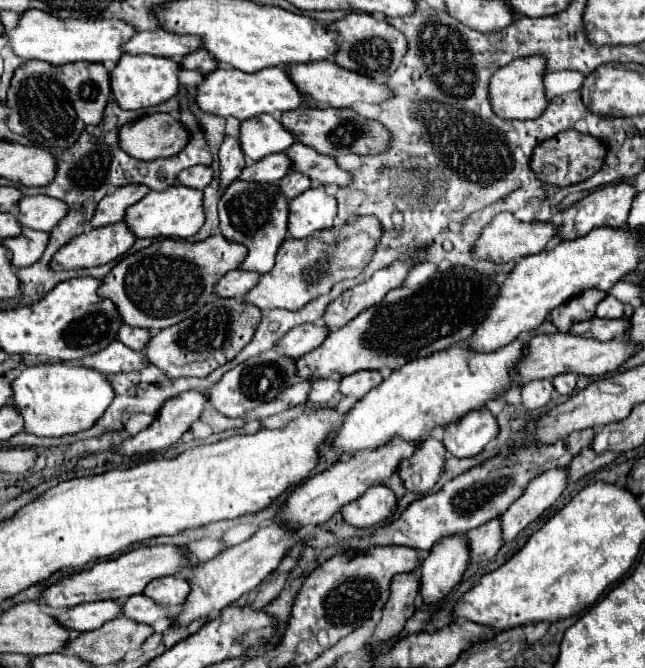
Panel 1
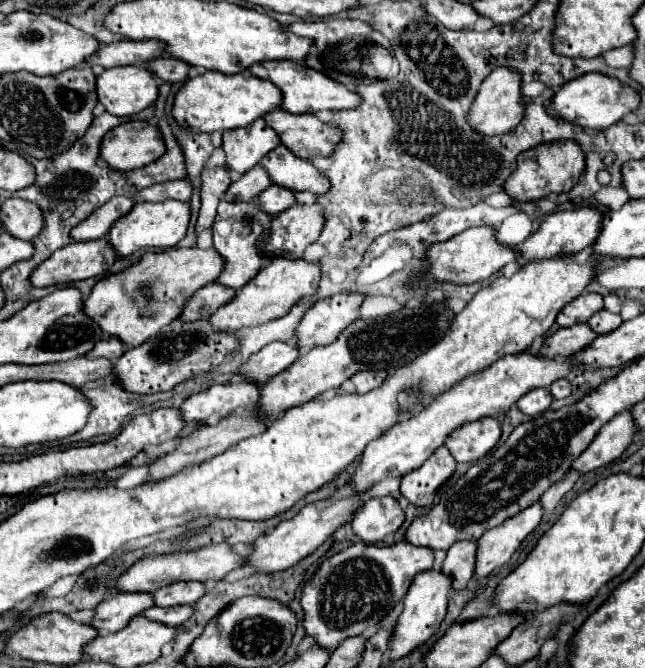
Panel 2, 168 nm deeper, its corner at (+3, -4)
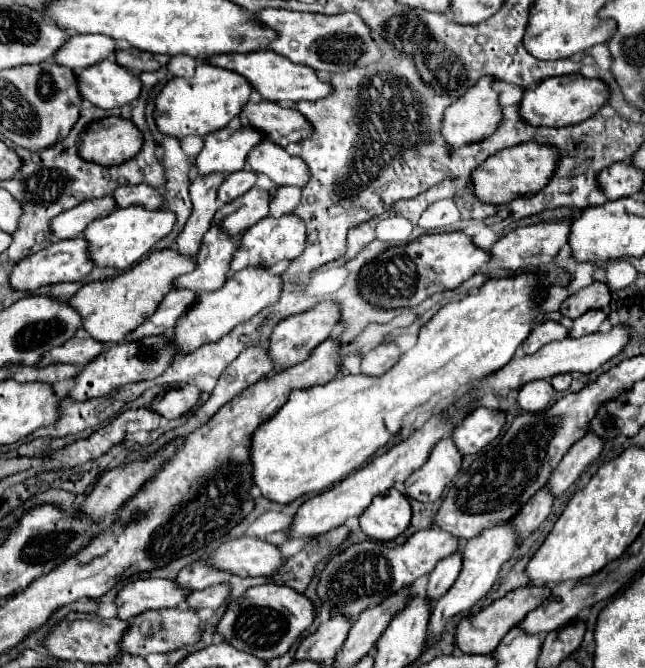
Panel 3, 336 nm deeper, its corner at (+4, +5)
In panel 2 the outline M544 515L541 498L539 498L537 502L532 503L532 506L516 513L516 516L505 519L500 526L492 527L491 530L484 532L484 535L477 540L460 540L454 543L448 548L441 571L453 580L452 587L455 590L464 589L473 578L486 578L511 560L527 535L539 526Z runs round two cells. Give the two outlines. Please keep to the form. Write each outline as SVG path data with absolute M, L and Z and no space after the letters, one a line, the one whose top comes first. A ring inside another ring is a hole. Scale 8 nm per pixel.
M541 498L532 506L505 519L500 526L492 527L477 539L475 578L486 578L507 564L518 547L543 519Z
M460 540L448 548L441 571L449 575L455 590L464 589L475 578L477 540Z

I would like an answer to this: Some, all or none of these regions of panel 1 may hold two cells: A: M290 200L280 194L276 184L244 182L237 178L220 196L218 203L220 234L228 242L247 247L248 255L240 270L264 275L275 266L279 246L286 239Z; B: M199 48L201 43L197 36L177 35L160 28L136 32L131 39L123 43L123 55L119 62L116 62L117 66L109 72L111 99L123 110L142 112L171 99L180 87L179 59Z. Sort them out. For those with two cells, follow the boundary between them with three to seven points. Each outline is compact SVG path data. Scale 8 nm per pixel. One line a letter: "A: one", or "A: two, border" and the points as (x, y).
A: one
B: two, border (123, 54), (125, 52), (129, 54), (145, 53), (178, 59)

